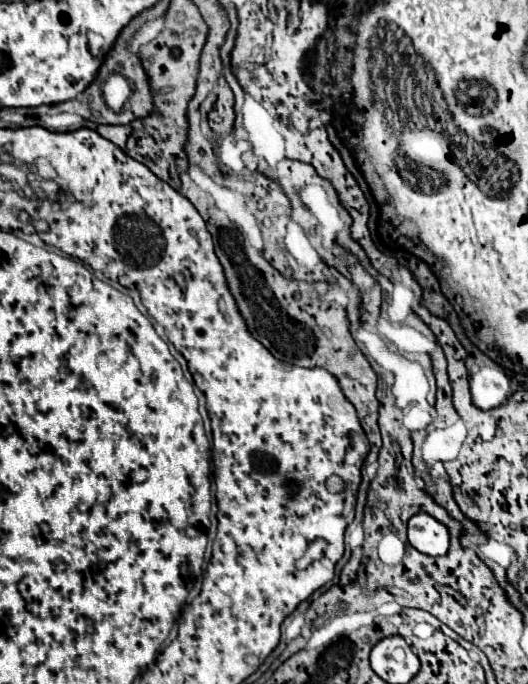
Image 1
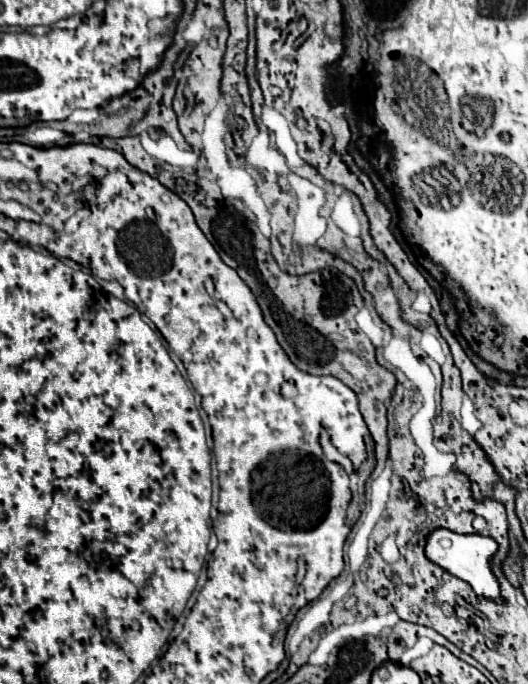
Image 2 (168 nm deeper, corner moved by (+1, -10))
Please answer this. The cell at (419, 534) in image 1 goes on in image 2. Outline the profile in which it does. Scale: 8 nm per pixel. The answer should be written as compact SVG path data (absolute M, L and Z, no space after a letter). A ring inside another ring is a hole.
M434 529L426 537L424 553L426 553L426 557L432 563L440 565L442 569L446 569L448 573L452 573L454 577L464 579L466 583L470 583L472 589L478 595L484 595L484 597L494 599L494 601L500 601L498 581L496 581L496 577L492 575L492 571L488 567L488 559L492 557L492 553L496 553L496 549L498 549L498 545L490 537L482 537L482 535L460 535L460 533L448 531L448 529Z

